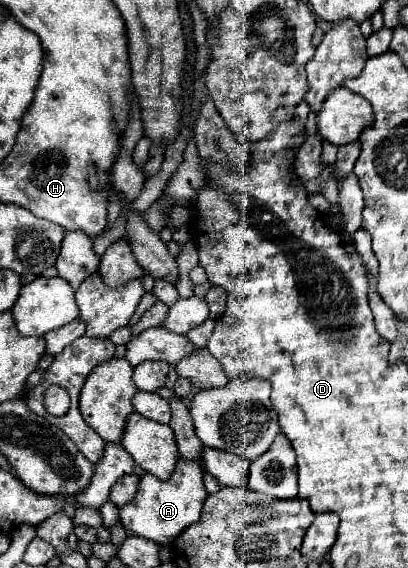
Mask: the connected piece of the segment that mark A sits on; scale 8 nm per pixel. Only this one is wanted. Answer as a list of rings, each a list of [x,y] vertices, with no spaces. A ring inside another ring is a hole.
[[[179,457],[173,475],[167,481],[161,481],[149,473],[141,477],[135,499],[127,507],[121,507],[121,523],[133,535],[151,539],[161,545],[171,545],[185,527],[199,521],[205,497],[207,491],[203,485],[203,469],[199,463],[187,463],[187,459]]]

